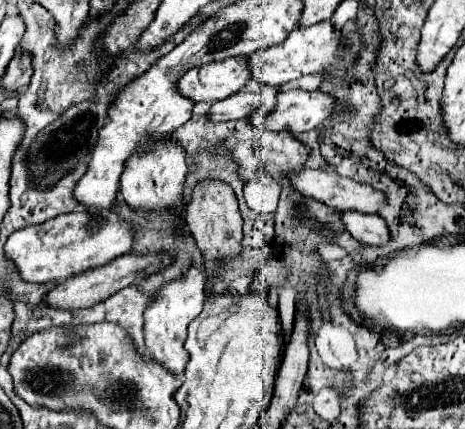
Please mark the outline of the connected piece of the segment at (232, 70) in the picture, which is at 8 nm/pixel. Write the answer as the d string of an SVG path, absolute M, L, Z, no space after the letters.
M238 55L188 71L188 75L178 81L178 89L184 97L194 99L196 103L208 99L226 99L238 93L250 81L250 77L252 73L248 71L248 61Z

